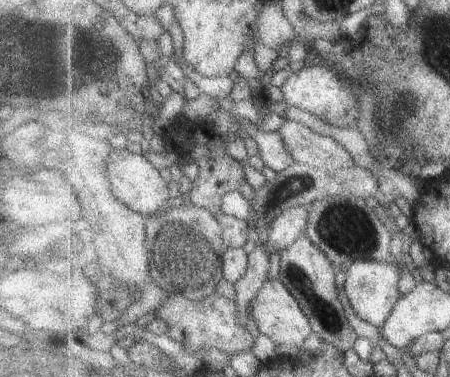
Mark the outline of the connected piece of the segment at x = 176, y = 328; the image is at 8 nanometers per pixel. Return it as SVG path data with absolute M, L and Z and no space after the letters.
M215 292L201 301L190 300L182 293L169 294L154 314L156 319L168 324L166 335L176 342L182 342L194 353L218 349L232 354L254 348L255 338L240 322L237 301L218 296Z

